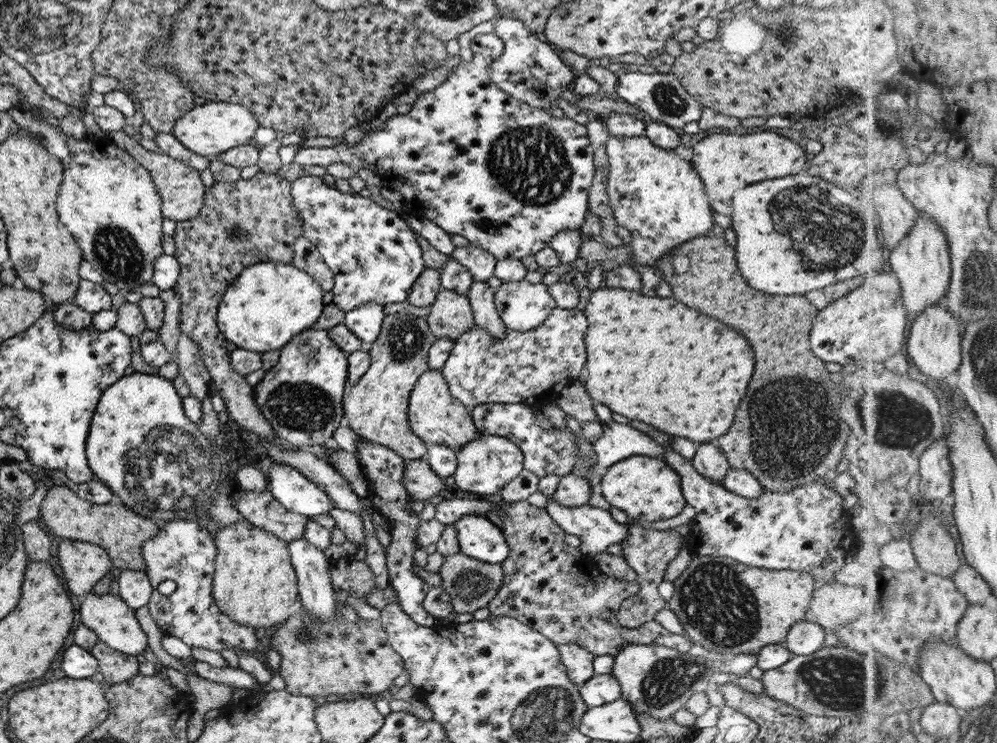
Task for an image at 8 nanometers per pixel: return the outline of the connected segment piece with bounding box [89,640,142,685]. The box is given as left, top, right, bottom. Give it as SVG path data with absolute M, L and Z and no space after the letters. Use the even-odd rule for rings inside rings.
M99 640L90 648L89 652L98 662L97 678L109 685L125 682L135 676L142 660L138 656L121 654Z

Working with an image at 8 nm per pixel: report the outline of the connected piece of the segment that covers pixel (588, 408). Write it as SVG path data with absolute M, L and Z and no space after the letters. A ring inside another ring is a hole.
M577 379L560 390L558 399L555 402L565 414L575 418L579 424L599 422L592 407L593 401L586 393L585 385L581 385Z

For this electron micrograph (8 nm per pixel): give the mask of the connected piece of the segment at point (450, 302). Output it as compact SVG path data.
M451 290L438 292L429 310L425 319L435 339L447 337L455 340L473 325L468 298Z

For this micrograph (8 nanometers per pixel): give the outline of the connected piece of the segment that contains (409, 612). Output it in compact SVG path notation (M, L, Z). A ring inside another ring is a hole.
M369 441L355 442L355 452L358 456L360 470L368 482L368 499L373 510L379 512L390 527L387 531L390 535L390 541L384 552L386 562L386 571L388 572L389 586L396 592L396 603L416 625L422 627L431 627L436 620L434 616L428 615L421 606L423 597L430 586L420 577L413 573L413 552L416 543L416 530L420 520L417 519L415 512L409 509L409 498L405 494L402 485L402 476L405 461L396 452L389 450L386 446Z

